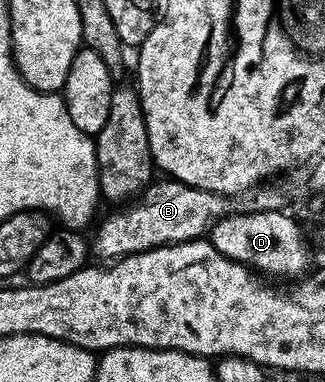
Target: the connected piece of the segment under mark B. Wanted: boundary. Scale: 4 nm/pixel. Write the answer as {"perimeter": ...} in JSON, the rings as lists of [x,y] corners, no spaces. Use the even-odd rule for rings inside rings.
{"perimeter":[[[160,178],[148,185],[135,200],[123,205],[100,224],[96,237],[91,237],[90,248],[101,256],[101,261],[115,262],[146,250],[161,248],[167,244],[181,244],[187,240],[199,240],[211,233],[214,225],[223,216],[233,212],[279,212],[284,205],[284,188],[276,182],[262,182],[235,196],[223,196],[207,192],[181,180]],[[164,179],[164,180],[160,180]],[[160,180],[160,181],[159,181]]]}

